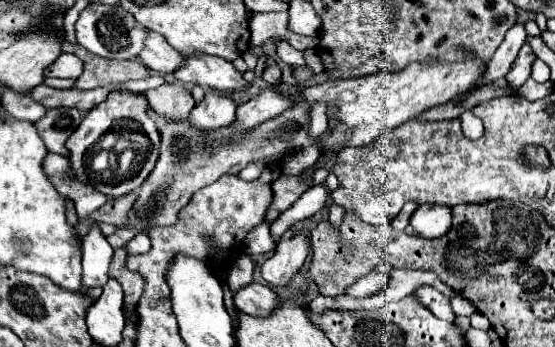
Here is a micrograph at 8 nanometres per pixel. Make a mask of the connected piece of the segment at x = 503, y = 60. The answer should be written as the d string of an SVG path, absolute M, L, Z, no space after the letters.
M517 22L505 36L503 44L497 48L497 52L493 54L491 62L487 64L485 68L485 76L481 76L481 80L475 84L475 88L471 88L469 92L475 92L479 86L485 86L485 84L491 84L499 78L505 78L509 72L511 72L511 66L517 58L517 52L521 48L521 44L525 42L527 34L525 34L525 28L521 22Z

